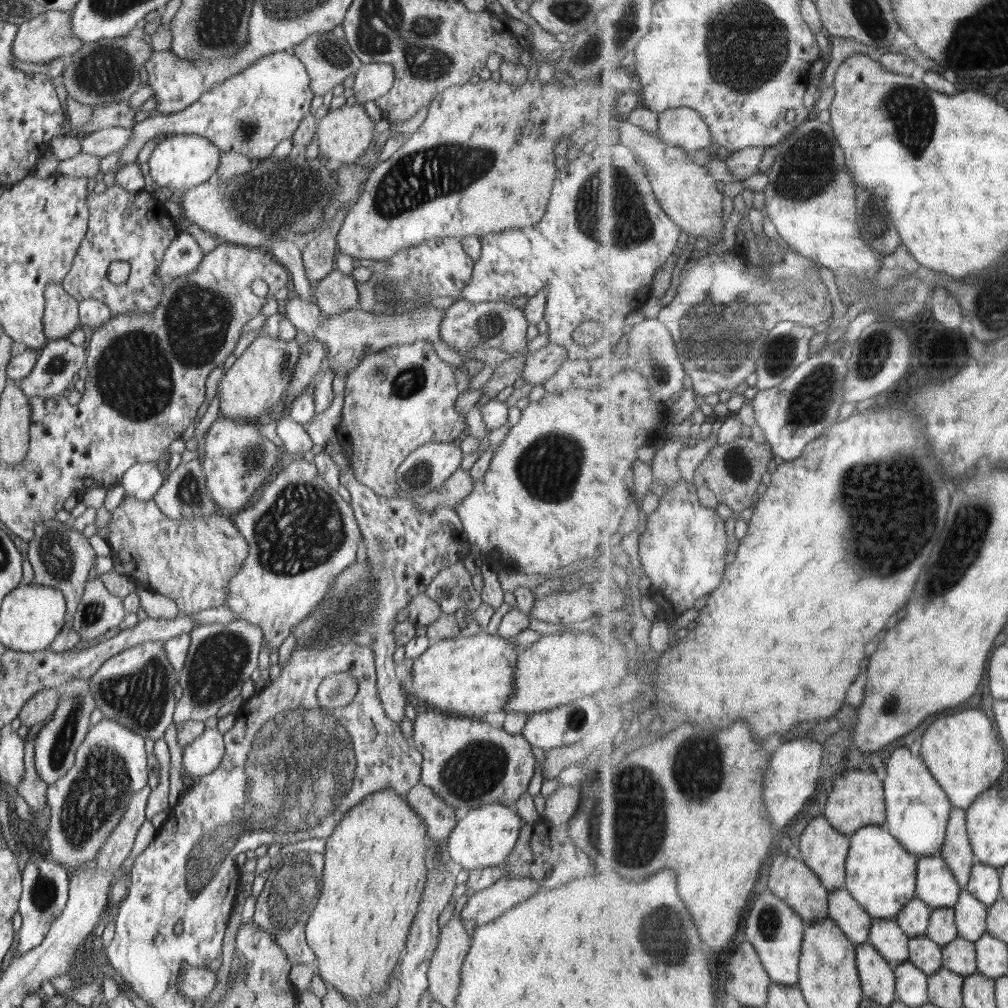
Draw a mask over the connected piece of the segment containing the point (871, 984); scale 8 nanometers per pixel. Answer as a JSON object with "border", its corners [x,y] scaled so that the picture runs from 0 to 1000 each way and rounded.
{"border":[[[865,935],[852,937],[852,961],[860,988],[885,999],[892,991],[889,955]]]}

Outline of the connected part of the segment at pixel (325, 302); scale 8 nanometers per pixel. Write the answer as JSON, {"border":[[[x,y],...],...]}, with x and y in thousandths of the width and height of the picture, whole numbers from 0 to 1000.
{"border":[[[334,266],[312,282],[312,293],[321,313],[348,309],[356,298],[353,280]]]}

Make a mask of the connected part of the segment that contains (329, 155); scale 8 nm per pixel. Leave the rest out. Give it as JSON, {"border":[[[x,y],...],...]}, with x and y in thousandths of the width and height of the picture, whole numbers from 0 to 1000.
{"border":[[[339,104],[337,107],[327,108],[325,112],[315,119],[313,138],[318,155],[322,158],[333,158],[341,162],[348,162],[358,155],[371,143],[374,131],[371,121],[361,109],[361,104]]]}

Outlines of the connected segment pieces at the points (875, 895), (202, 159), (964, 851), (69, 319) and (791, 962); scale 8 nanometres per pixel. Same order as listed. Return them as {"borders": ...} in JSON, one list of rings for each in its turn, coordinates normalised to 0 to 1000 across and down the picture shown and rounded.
{"borders":[[[[877,818],[854,821],[845,829],[845,834],[844,848],[840,857],[842,870],[839,881],[843,882],[868,910],[890,911],[901,895],[912,889],[912,853],[915,849],[901,842]]],[[[168,133],[159,136],[148,158],[149,175],[169,191],[183,190],[213,176],[219,150],[205,137],[192,133]]],[[[948,801],[943,812],[939,839],[935,849],[943,857],[952,877],[957,881],[962,877],[967,859],[973,855],[968,847],[961,824],[961,808],[959,803]]],[[[61,280],[47,282],[43,325],[48,337],[66,335],[78,322],[78,300],[63,288]]],[[[766,883],[756,887],[745,903],[740,927],[742,933],[751,938],[770,975],[789,977],[795,974],[795,952],[801,932],[800,911],[780,893]]]]}

